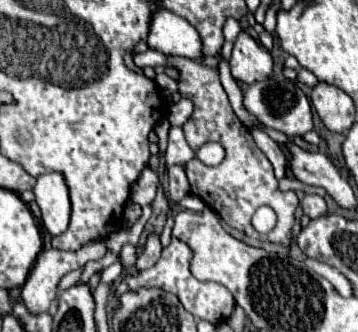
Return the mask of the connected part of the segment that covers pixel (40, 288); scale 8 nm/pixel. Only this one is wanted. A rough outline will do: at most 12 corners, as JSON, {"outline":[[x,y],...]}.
{"outline":[[104,240],[79,251],[45,249],[31,269],[21,301],[31,315],[51,309],[57,283],[107,252]]}

